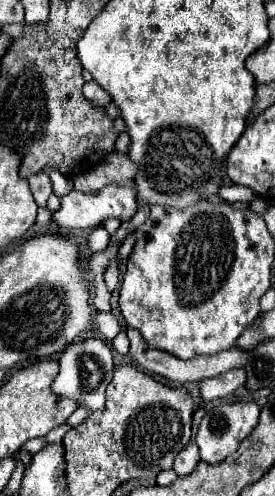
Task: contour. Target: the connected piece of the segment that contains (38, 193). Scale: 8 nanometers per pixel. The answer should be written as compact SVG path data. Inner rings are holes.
M36 173L36 175L30 175L28 177L28 183L30 183L30 191L36 199L36 205L38 207L44 207L48 197L52 195L52 183L48 179L46 173Z

